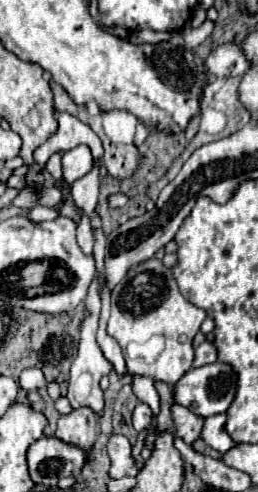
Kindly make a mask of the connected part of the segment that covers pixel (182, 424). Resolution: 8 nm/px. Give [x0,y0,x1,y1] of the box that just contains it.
[171,402,205,444]

